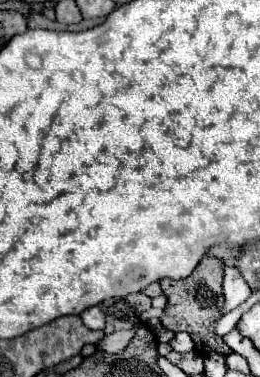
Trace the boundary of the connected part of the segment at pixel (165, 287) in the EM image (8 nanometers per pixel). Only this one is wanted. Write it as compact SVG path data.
M204 257L190 277L180 281L174 281L174 279L160 281L162 291L168 297L168 307L164 315L160 317L162 325L174 333L186 331L196 345L194 351L198 351L202 357L208 357L210 353L222 353L222 355L232 353L232 349L224 343L224 339L216 335L216 323L222 317L220 309L224 307L222 277L224 277L224 263L216 257Z

